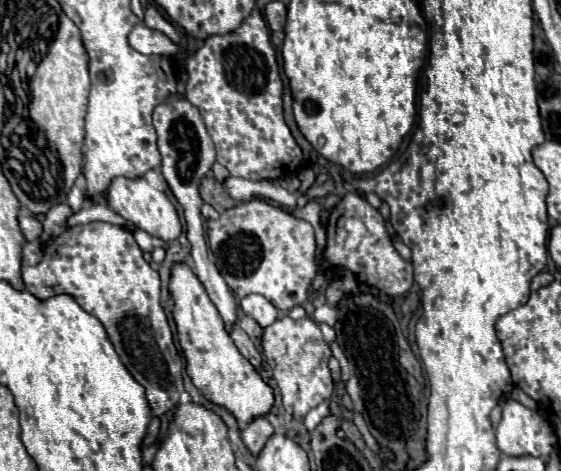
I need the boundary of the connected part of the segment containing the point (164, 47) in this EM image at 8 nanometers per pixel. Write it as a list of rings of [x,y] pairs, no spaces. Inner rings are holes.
[[[138,23],[130,31],[128,43],[132,49],[136,49],[142,55],[174,55],[174,53],[178,53],[178,45],[174,45],[164,33],[148,29],[142,23]]]

